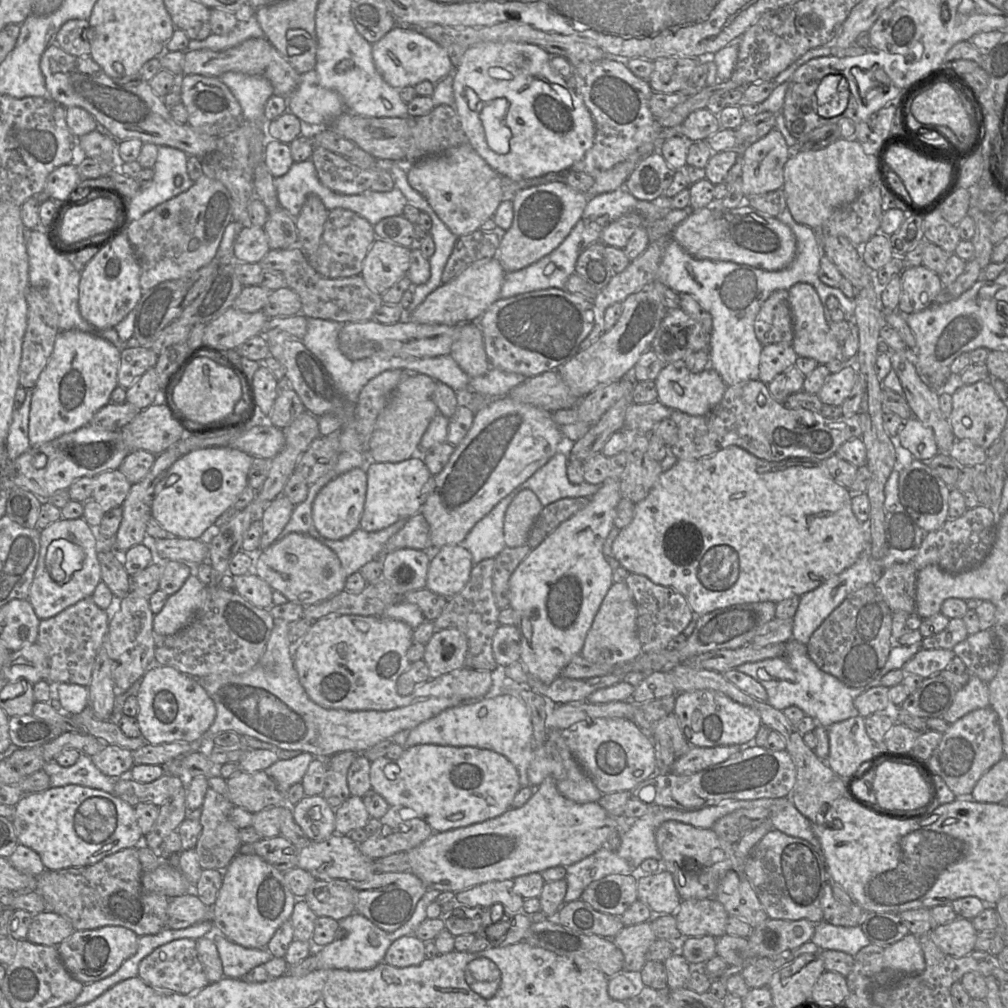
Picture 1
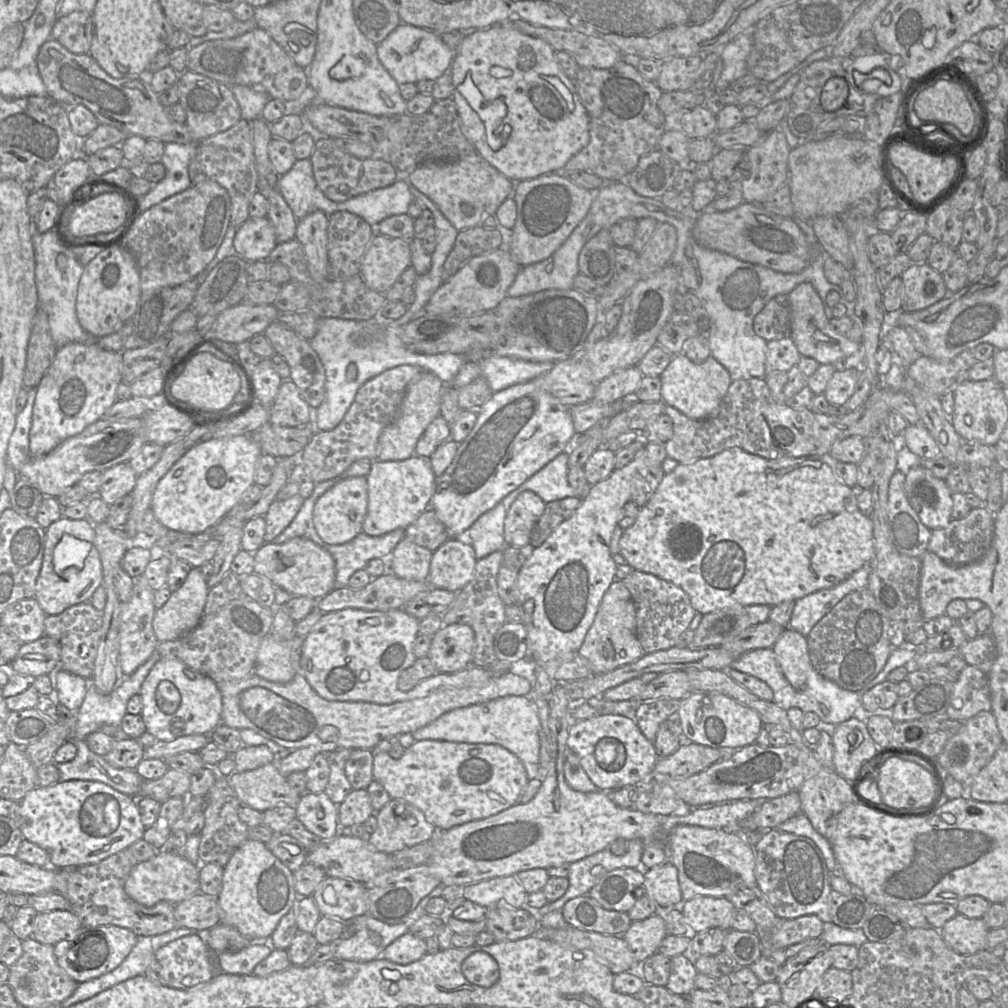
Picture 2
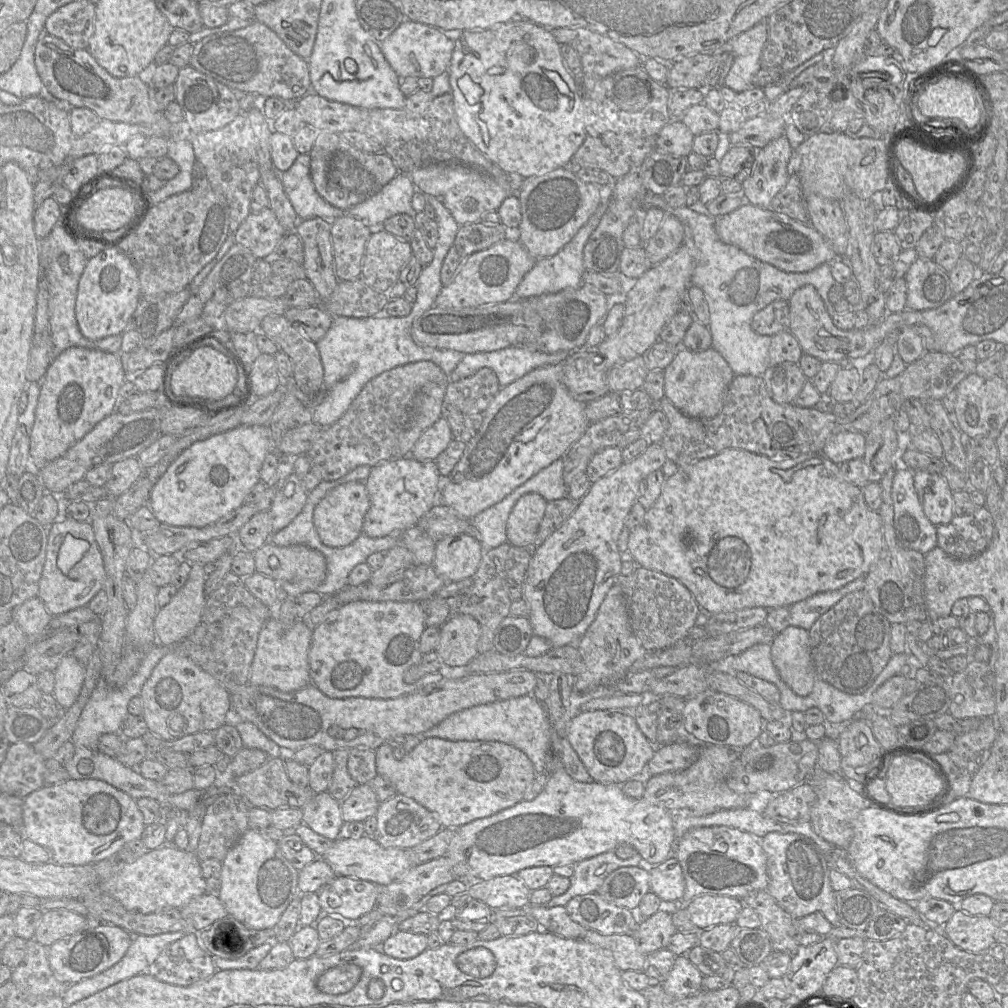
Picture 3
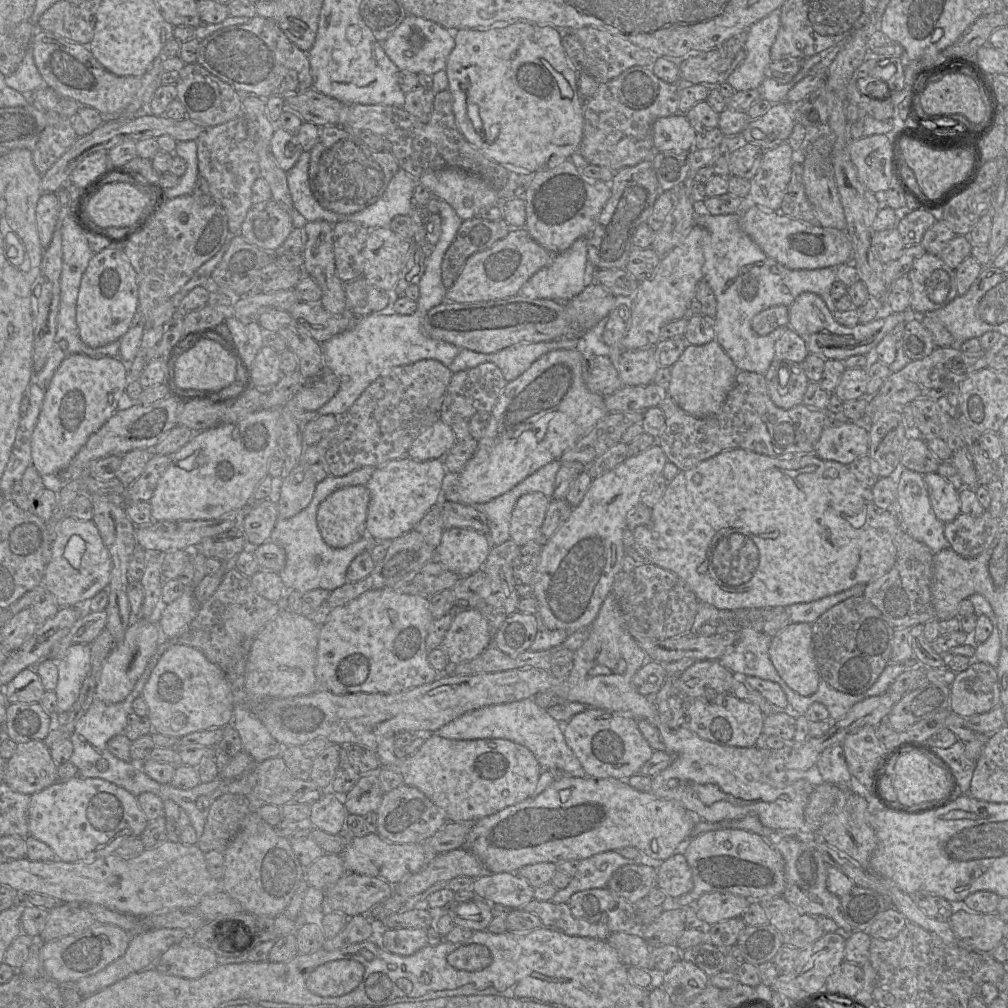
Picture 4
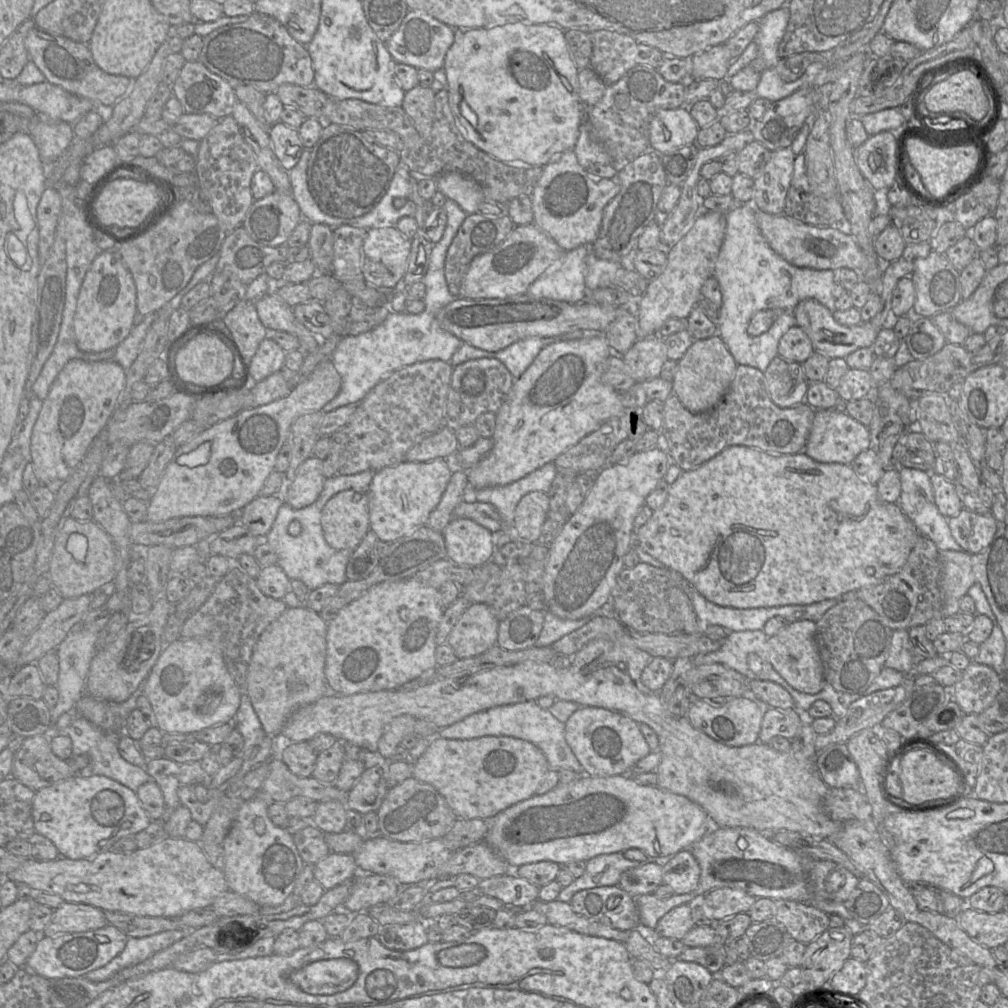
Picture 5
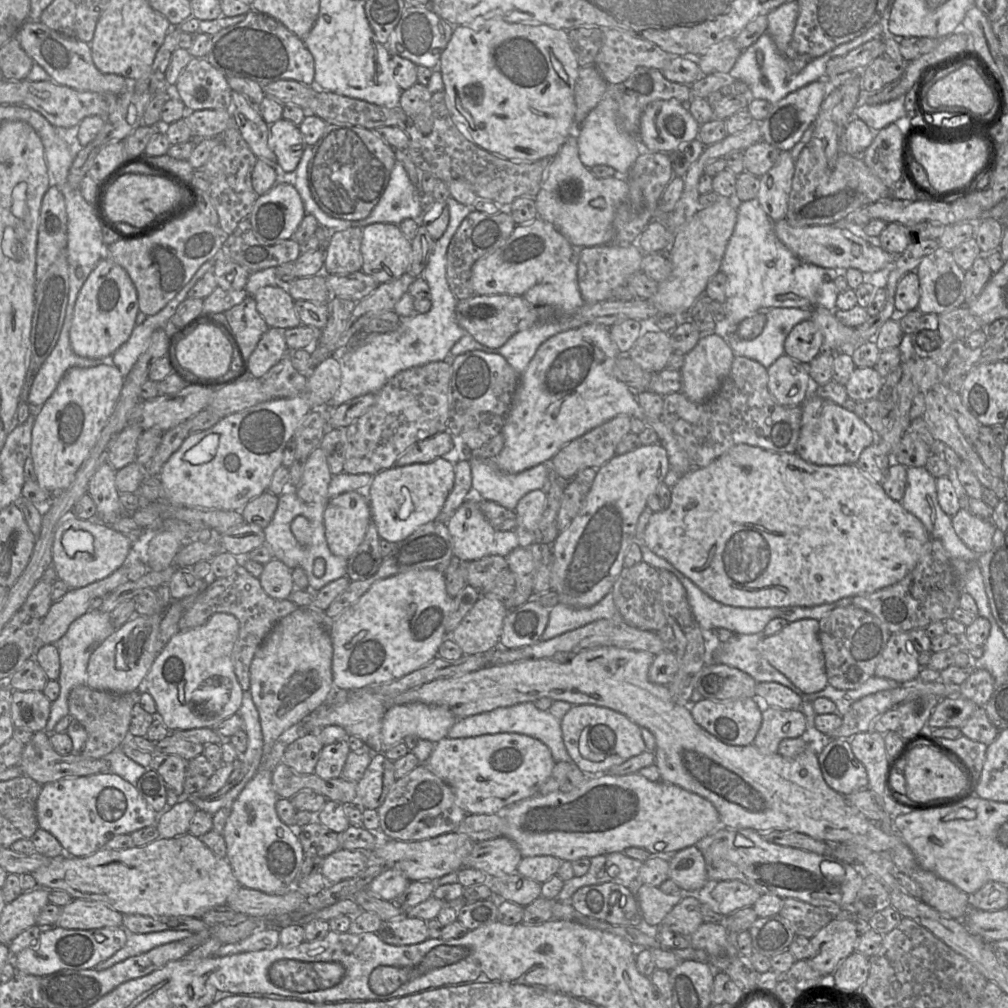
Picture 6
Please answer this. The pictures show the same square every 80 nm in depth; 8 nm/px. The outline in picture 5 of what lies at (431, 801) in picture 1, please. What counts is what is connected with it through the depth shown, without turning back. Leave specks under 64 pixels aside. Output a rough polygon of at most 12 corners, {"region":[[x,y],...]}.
{"region":[[403,714],[378,742],[430,739],[412,776],[458,819],[489,819],[531,798],[549,764],[509,736],[445,739]]}

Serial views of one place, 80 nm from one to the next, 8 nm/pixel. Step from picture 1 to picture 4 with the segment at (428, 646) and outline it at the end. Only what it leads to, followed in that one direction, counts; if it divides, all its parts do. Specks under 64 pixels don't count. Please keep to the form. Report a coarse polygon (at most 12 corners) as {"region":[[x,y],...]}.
{"region":[[477,609],[454,613],[439,647],[451,664],[493,644]]}

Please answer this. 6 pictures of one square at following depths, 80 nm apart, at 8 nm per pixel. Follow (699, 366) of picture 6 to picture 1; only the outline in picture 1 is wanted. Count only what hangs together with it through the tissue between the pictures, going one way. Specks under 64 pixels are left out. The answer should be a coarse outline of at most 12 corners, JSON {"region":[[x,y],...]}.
{"region":[[664,366],[657,400],[692,416],[709,413],[728,387],[711,367]]}

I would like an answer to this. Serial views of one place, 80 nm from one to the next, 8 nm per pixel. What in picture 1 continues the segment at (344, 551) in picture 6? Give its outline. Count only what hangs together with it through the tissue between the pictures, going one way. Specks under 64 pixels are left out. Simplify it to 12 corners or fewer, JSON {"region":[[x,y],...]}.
{"region":[[365,468],[325,485],[314,499],[319,534],[340,540],[360,526]]}

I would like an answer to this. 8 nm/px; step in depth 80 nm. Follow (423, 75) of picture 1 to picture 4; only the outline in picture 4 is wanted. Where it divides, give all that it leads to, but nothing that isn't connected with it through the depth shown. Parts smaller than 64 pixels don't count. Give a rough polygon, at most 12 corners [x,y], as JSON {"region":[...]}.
{"region":[[408,14],[382,44],[400,71],[448,89],[446,28]]}

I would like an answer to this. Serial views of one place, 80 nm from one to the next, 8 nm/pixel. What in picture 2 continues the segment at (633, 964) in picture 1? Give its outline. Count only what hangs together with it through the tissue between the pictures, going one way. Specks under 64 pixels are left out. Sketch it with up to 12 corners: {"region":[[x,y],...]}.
{"region":[[663,913],[632,921],[622,936],[637,967],[666,935]]}

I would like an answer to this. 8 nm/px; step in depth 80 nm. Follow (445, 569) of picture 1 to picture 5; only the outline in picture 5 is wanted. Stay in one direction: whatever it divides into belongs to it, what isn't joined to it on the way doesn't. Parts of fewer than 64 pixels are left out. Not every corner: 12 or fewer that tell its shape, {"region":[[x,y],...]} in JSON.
{"region":[[453,518],[442,533],[447,558],[475,568],[492,559],[497,535]]}

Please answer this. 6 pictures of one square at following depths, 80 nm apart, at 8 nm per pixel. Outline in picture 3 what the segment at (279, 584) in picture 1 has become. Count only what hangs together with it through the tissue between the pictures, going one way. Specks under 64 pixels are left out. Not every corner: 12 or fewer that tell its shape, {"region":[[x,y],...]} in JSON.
{"region":[[266,542],[256,572],[275,581],[326,578],[326,559],[303,544]]}

